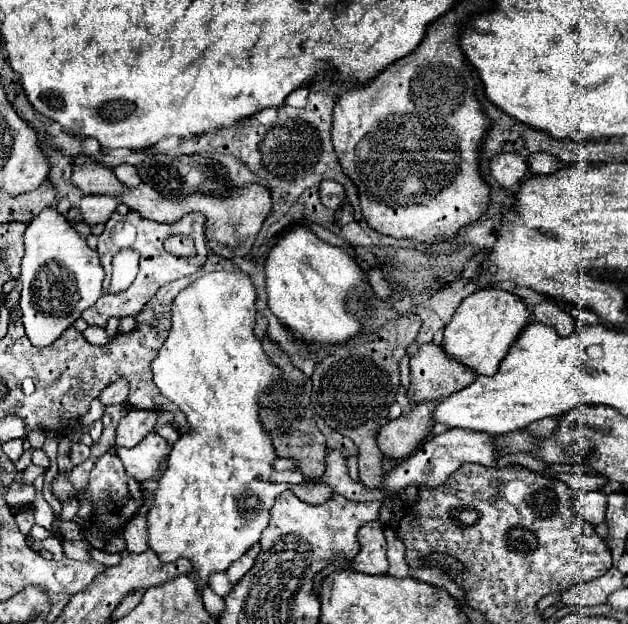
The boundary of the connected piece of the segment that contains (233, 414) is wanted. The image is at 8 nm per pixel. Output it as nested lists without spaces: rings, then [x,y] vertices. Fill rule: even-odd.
[[[203,274],[173,300],[173,326],[169,338],[151,364],[155,386],[185,414],[189,432],[173,444],[167,470],[153,492],[155,506],[147,514],[149,548],[157,552],[163,562],[189,558],[193,570],[201,576],[201,580],[197,580],[199,590],[203,590],[211,572],[227,570],[233,560],[259,542],[261,532],[269,524],[269,508],[275,500],[275,484],[269,478],[273,462],[279,456],[273,446],[273,436],[259,418],[259,400],[283,372],[271,362],[261,340],[253,334],[255,316],[255,290],[247,274]]]

